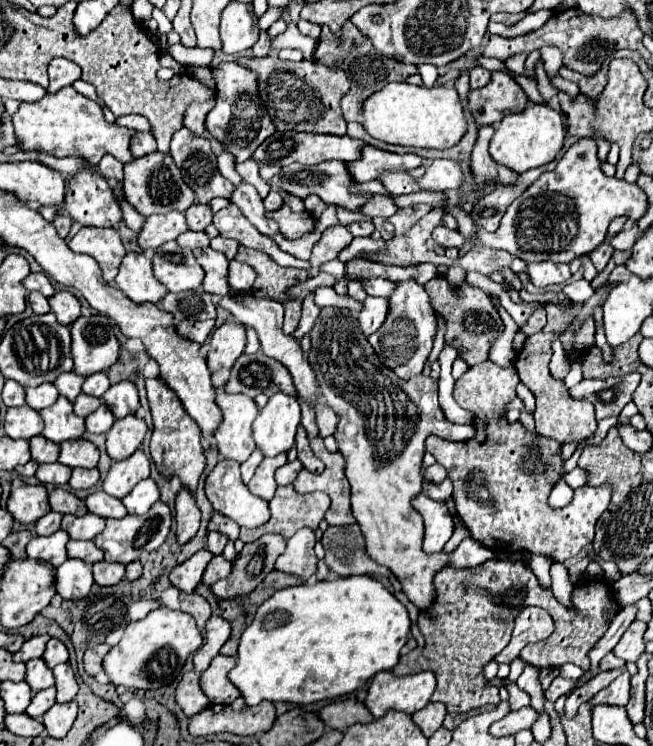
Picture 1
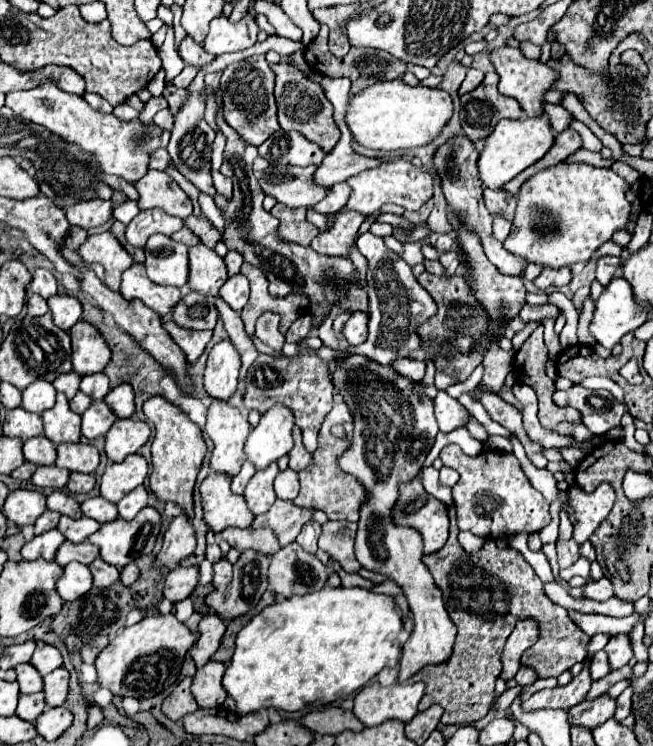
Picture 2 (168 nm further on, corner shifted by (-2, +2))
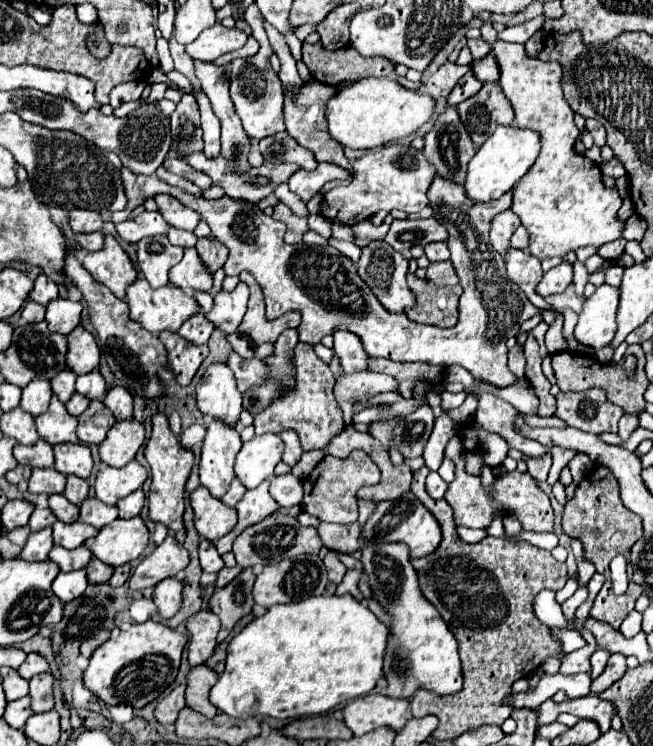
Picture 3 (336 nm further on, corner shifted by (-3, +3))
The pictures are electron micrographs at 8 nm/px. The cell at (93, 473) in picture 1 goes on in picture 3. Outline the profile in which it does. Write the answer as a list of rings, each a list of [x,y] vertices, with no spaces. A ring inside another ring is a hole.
[[[69,475],[69,477],[67,477],[67,487],[65,487],[63,495],[65,495],[71,503],[81,505],[81,503],[85,501],[87,493],[89,493],[89,483],[87,483],[85,479],[81,479],[81,477],[77,477],[77,475]]]

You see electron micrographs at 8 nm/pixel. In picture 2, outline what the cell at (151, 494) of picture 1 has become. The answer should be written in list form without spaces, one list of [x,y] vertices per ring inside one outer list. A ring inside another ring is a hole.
[[[138,486],[134,488],[128,496],[124,496],[116,506],[118,506],[118,514],[120,518],[124,520],[132,520],[144,506],[146,506],[146,500],[148,500],[148,492],[144,486]]]

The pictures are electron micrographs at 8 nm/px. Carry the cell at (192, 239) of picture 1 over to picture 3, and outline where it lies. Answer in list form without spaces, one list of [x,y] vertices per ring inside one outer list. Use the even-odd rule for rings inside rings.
[[[171,227],[167,237],[173,245],[181,245],[181,247],[195,247],[195,243],[197,243],[195,233],[189,233],[189,231],[183,231],[183,229],[177,229],[177,227]]]

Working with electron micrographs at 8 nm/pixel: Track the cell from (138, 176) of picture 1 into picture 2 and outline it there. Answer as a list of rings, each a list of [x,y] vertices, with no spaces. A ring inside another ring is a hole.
[[[148,170],[142,180],[138,180],[136,190],[140,192],[138,208],[162,208],[170,216],[186,220],[192,214],[192,204],[184,190],[166,174],[158,170]]]

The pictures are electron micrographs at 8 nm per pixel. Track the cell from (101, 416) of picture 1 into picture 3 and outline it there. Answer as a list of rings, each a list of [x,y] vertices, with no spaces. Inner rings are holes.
[[[91,401],[87,411],[79,415],[79,425],[77,425],[77,437],[81,443],[101,443],[107,435],[107,431],[113,427],[115,417],[113,413],[105,407],[103,401]]]

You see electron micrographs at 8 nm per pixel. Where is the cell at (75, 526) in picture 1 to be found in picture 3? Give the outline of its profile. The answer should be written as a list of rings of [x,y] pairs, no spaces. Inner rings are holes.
[[[57,521],[53,525],[53,539],[55,539],[55,545],[61,545],[61,547],[67,547],[67,549],[75,549],[75,547],[81,547],[89,537],[95,537],[97,535],[97,529],[83,523],[83,521],[75,521],[75,523],[63,523],[63,521]]]

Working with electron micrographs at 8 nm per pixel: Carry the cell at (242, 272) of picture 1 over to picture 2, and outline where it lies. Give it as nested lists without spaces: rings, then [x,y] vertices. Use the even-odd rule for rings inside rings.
[[[236,274],[226,280],[226,284],[220,288],[220,298],[228,302],[228,306],[236,312],[240,312],[248,302],[248,278],[244,274]]]

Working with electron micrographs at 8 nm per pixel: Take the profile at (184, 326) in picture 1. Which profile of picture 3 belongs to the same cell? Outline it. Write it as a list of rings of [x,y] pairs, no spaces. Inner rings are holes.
[[[161,331],[159,341],[167,349],[167,363],[171,371],[175,373],[175,379],[179,385],[189,385],[195,377],[201,361],[207,357],[209,349],[207,345],[195,345],[185,339],[181,339],[179,333],[173,331]]]

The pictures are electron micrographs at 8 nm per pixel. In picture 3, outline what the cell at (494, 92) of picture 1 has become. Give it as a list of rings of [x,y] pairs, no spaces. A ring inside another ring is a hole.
[[[483,83],[479,93],[457,105],[457,111],[475,147],[487,141],[487,129],[497,125],[511,125],[515,119],[513,107],[505,95],[501,95],[497,83]]]

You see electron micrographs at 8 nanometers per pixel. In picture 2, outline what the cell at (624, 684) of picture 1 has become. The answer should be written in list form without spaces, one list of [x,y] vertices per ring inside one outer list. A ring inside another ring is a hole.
[[[600,696],[592,702],[582,702],[568,710],[568,724],[570,726],[582,726],[594,730],[596,726],[604,724],[616,710],[616,700],[608,696]]]

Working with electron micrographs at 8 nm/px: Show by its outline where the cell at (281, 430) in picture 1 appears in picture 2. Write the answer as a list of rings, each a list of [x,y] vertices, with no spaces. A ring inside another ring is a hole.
[[[276,404],[260,418],[244,444],[246,458],[256,470],[268,468],[268,464],[292,450],[292,426],[294,414],[282,404]]]

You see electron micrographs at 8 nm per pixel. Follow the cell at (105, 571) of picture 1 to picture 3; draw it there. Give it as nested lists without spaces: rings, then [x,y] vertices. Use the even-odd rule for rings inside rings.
[[[91,559],[89,565],[87,565],[87,579],[89,583],[107,583],[113,575],[113,567],[101,563],[99,559]]]

